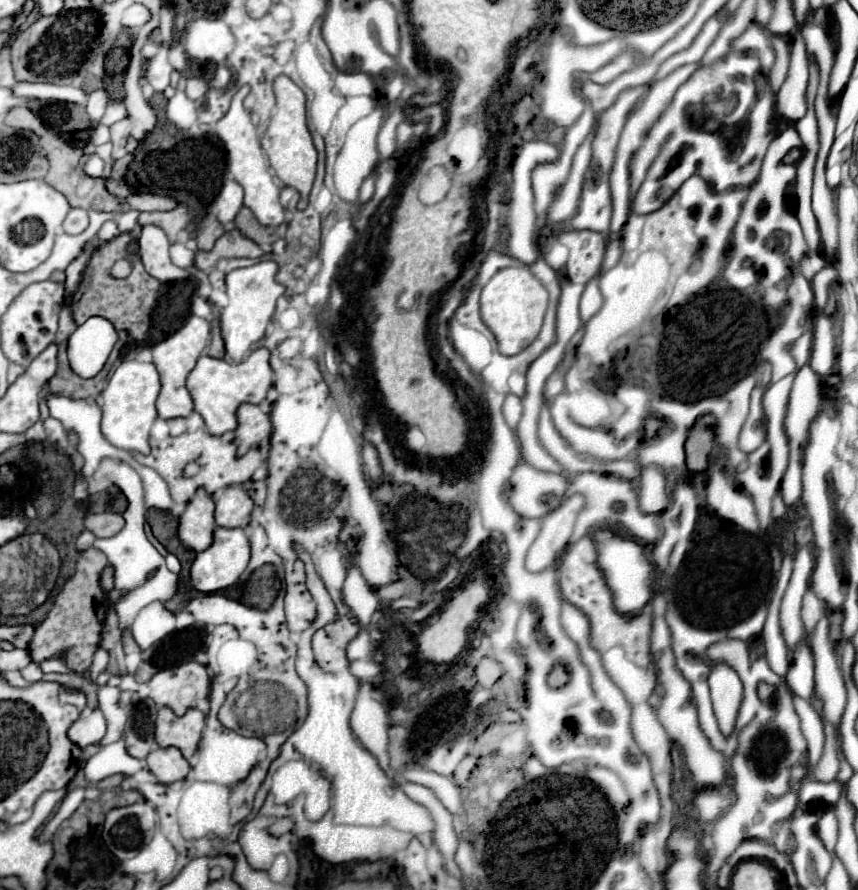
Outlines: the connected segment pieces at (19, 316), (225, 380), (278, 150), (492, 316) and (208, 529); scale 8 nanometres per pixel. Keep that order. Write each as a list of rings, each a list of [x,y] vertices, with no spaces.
[[[37,281],[27,285],[9,305],[1,319],[1,349],[5,357],[27,367],[45,347],[55,341],[57,317],[65,301],[65,285],[59,281]]]
[[[257,349],[243,363],[227,363],[225,359],[213,359],[201,355],[195,369],[187,377],[187,389],[195,401],[195,411],[203,417],[211,435],[223,435],[237,427],[237,407],[251,401],[261,403],[273,385],[273,369],[269,365],[269,351]]]
[[[279,75],[273,83],[273,89],[277,95],[277,105],[275,105],[271,123],[261,139],[261,145],[269,157],[269,163],[275,171],[275,175],[287,187],[293,187],[301,193],[297,207],[305,209],[307,201],[309,201],[309,191],[311,191],[311,185],[315,179],[315,167],[317,167],[317,151],[315,151],[311,133],[307,129],[307,123],[305,123],[305,93],[287,75]]]
[[[527,267],[497,271],[481,291],[481,319],[499,343],[499,353],[517,355],[539,335],[547,309],[547,289]]]
[[[199,489],[179,519],[179,539],[185,547],[199,553],[213,543],[213,531],[217,527],[213,511],[213,497],[205,489]]]

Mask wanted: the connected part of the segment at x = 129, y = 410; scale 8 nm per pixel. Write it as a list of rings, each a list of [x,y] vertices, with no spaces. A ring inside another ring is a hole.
[[[129,359],[123,361],[113,373],[113,377],[109,379],[107,389],[101,395],[101,409],[103,409],[101,431],[105,439],[119,449],[137,451],[137,453],[147,455],[150,431],[157,419],[157,409],[155,409],[157,395],[159,395],[159,375],[157,375],[155,365],[141,363],[141,361],[129,361]]]

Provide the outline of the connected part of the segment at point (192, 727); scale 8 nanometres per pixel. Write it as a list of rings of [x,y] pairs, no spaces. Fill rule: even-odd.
[[[163,707],[155,721],[155,741],[159,747],[177,747],[185,759],[197,749],[201,729],[205,725],[205,715],[199,709],[189,709],[183,717],[175,717],[171,709]]]

